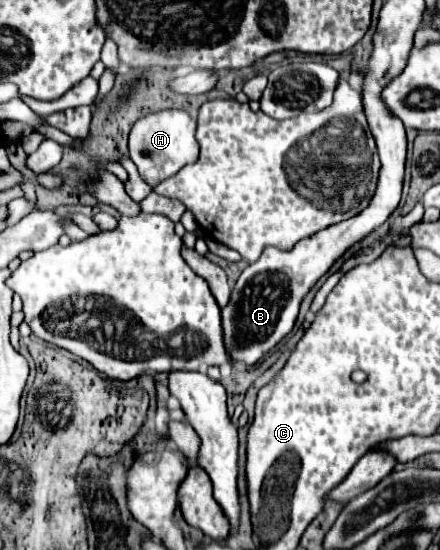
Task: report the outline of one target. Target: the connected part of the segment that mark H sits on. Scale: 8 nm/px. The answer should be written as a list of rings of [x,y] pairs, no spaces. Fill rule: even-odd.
[[[162,110],[140,118],[130,132],[130,158],[136,164],[142,180],[154,188],[164,182],[164,178],[176,176],[186,164],[196,162],[198,142],[194,132],[196,122],[184,110]]]

